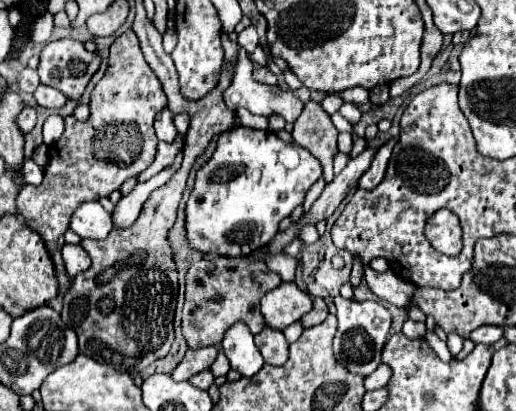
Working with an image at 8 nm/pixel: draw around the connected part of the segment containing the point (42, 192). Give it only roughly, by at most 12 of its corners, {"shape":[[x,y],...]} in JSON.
{"shape":[[135,32],[111,44],[91,116],[65,118],[43,184],[17,194],[59,296],[73,210],[153,162],[165,104]]}

